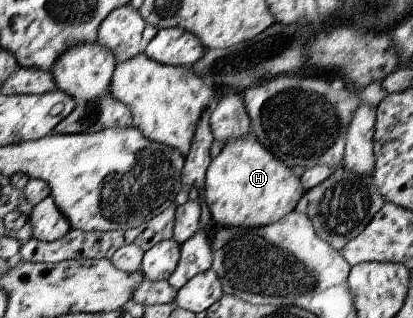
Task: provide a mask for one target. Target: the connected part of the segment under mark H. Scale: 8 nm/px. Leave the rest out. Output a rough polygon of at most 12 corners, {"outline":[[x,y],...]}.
{"outline":[[250,134],[205,173],[218,227],[279,222],[306,191]]}

